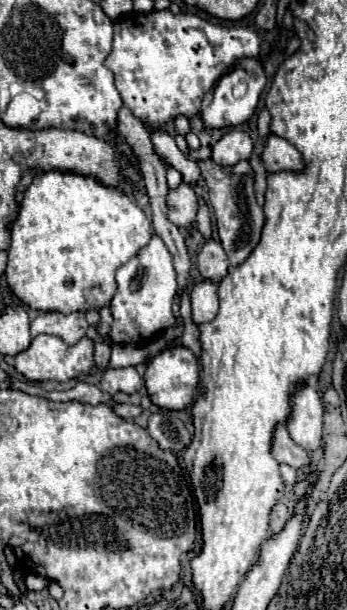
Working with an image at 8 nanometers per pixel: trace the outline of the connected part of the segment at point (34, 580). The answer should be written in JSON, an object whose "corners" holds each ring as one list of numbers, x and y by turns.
{"corners":[[30,574,30,576,26,576,24,586,26,586,26,590,38,592,38,590,42,590,42,588,46,588,46,586,48,586,48,580,46,580,46,578,42,578,42,576,38,576,38,574]]}

